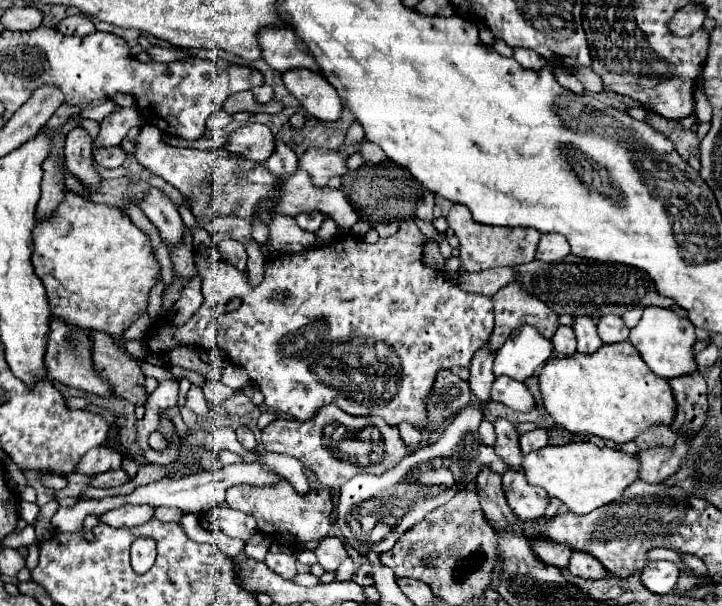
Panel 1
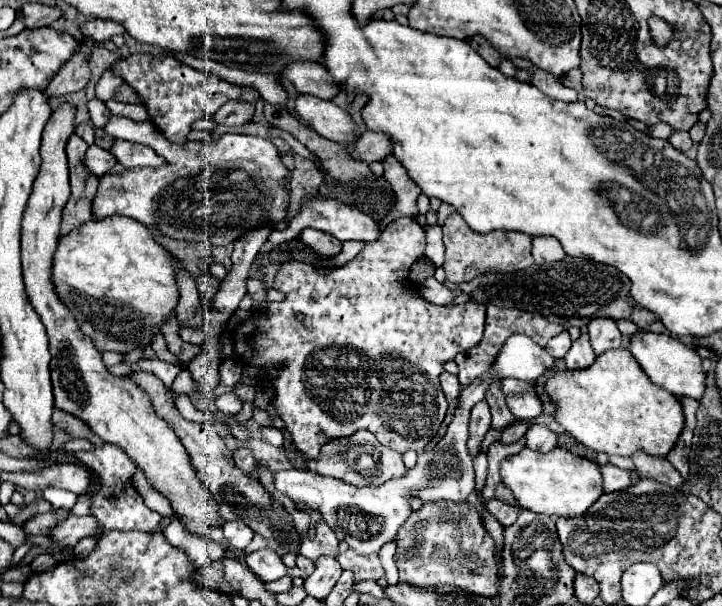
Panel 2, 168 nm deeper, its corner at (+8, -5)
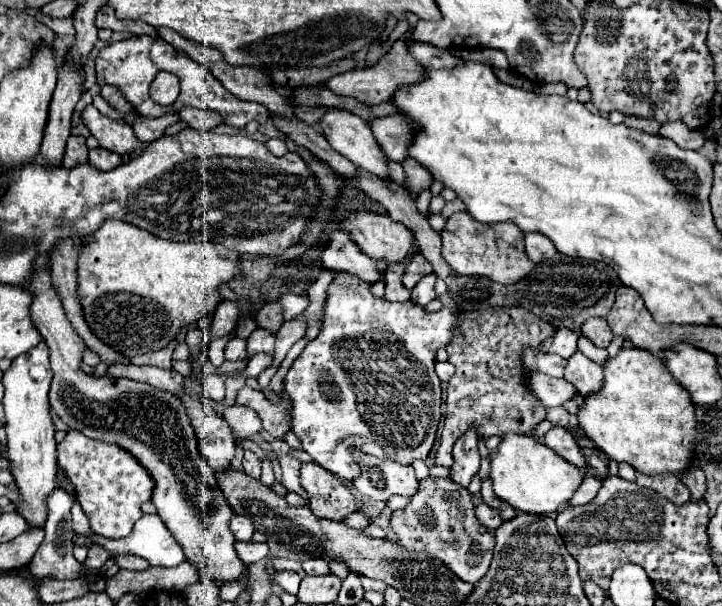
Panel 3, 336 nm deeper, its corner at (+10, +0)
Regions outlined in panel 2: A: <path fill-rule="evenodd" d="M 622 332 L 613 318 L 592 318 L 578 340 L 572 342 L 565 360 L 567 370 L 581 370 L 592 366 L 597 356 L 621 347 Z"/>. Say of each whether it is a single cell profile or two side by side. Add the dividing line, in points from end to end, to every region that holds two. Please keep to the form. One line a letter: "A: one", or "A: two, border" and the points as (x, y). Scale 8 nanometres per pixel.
A: two, border (584, 331), (588, 336), (592, 350), (597, 355)

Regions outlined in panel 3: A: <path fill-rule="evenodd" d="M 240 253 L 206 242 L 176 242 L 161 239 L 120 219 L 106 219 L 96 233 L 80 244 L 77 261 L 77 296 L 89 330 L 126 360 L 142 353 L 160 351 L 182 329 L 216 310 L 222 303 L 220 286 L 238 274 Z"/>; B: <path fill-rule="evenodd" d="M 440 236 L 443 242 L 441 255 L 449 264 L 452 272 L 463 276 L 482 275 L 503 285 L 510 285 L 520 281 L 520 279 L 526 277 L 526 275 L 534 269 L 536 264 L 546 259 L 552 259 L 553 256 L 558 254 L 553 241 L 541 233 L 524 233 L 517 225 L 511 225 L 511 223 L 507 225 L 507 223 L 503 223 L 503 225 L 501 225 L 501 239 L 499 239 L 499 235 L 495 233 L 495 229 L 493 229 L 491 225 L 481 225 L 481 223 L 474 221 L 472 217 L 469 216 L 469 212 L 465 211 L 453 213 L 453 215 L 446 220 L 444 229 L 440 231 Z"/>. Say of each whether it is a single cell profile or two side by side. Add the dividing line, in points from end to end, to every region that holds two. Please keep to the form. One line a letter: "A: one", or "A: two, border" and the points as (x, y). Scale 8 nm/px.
A: one
B: two, border (524, 233), (523, 239), (526, 255), (535, 264)

